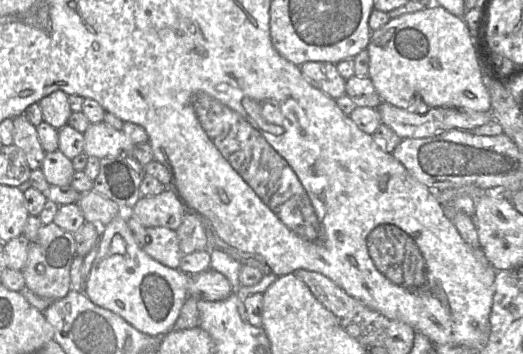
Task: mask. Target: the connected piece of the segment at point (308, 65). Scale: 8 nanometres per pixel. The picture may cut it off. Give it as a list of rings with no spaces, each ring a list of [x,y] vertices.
[[[308,61],[301,66],[306,79],[334,100],[345,94],[346,80],[339,74],[336,64]]]

